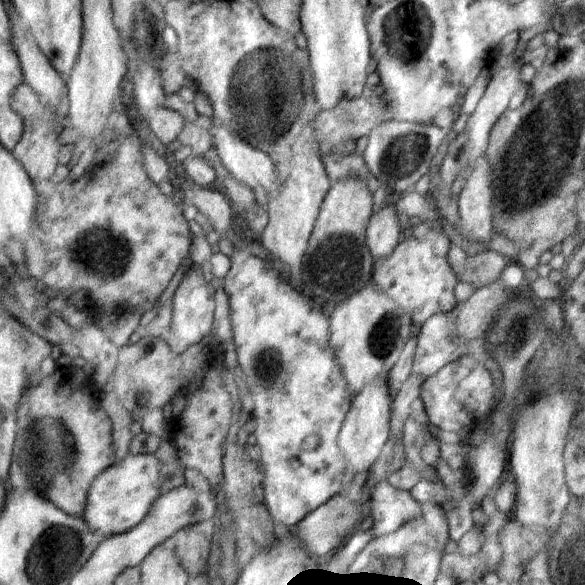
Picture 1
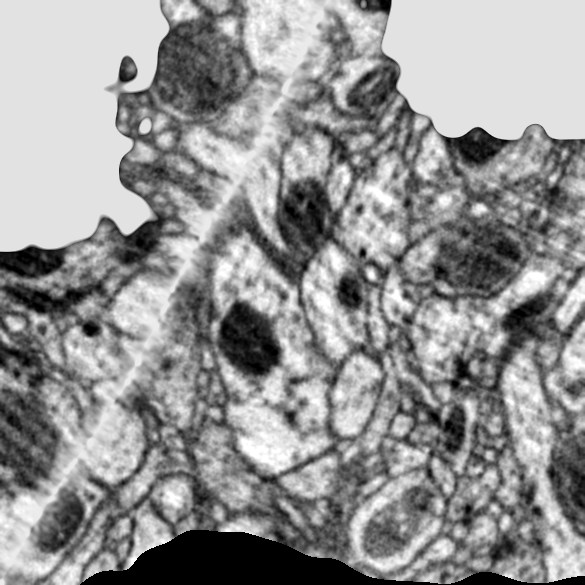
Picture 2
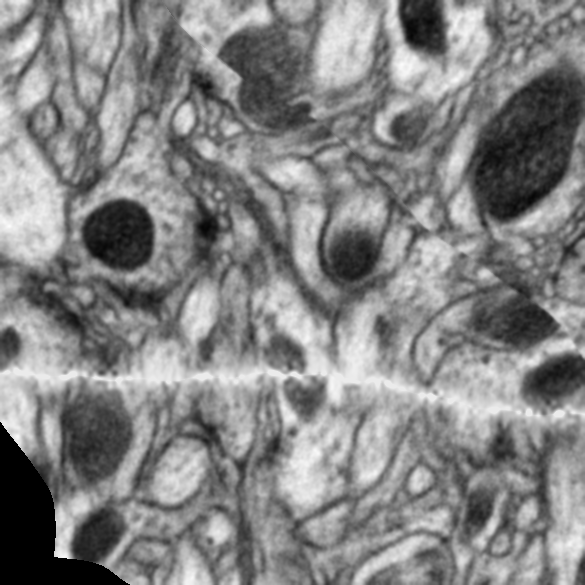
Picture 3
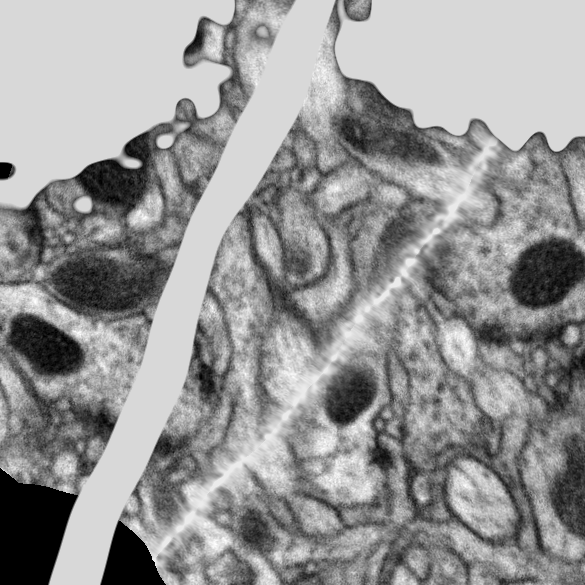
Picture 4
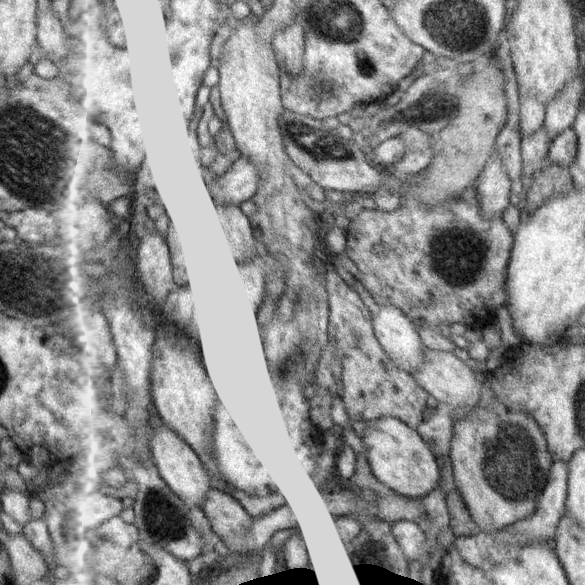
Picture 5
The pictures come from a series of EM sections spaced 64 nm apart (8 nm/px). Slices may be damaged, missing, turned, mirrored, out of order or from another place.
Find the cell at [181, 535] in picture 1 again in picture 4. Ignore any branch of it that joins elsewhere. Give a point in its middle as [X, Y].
[448, 576]

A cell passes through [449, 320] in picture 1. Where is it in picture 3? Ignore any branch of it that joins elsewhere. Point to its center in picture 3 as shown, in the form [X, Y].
[430, 348]

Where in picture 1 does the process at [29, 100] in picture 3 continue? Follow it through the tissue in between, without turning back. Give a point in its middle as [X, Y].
[4, 72]

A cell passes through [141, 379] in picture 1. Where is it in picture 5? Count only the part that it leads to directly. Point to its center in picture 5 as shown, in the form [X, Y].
[448, 381]

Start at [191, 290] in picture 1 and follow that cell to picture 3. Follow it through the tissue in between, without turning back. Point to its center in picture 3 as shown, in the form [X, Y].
[205, 302]

